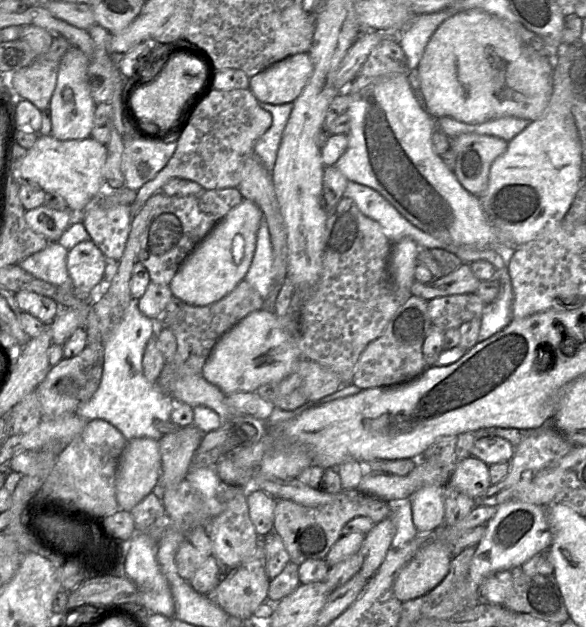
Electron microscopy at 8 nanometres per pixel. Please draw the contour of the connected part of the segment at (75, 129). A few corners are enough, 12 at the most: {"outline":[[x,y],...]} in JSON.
{"outline":[[70,47],[50,100],[51,135],[91,136],[89,57]]}

